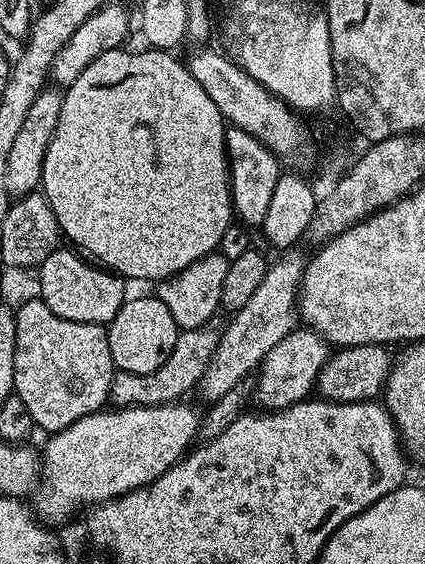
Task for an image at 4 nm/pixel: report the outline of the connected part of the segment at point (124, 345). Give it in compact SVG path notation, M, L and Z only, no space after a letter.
M154 294L136 296L125 299L123 306L114 314L114 318L106 325L110 358L117 369L120 368L129 377L134 374L150 374L158 370L170 358L170 350L174 350L174 342L178 329L170 310L166 310L166 302L162 302Z

